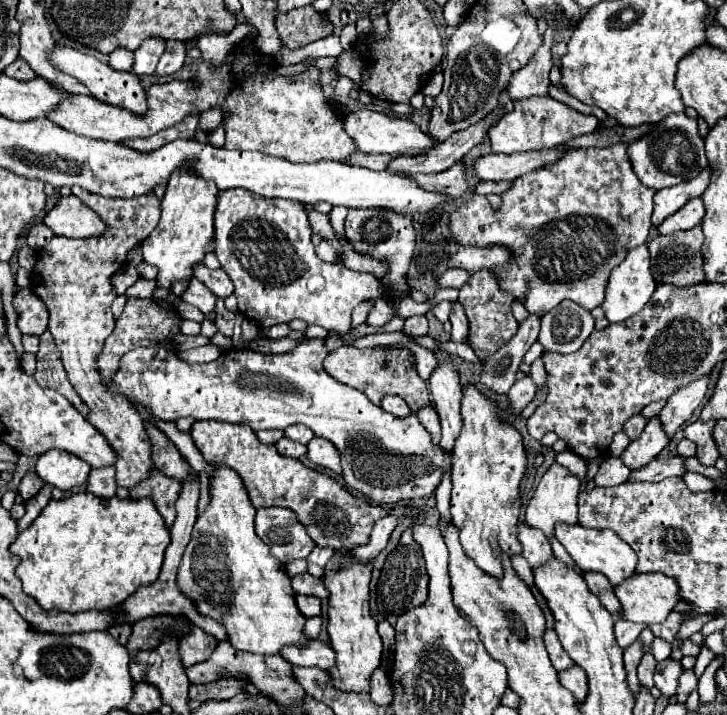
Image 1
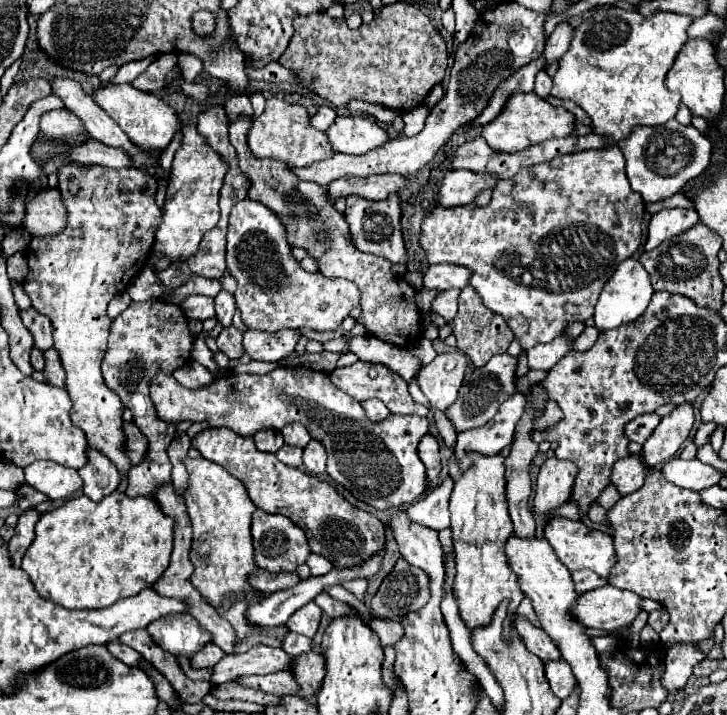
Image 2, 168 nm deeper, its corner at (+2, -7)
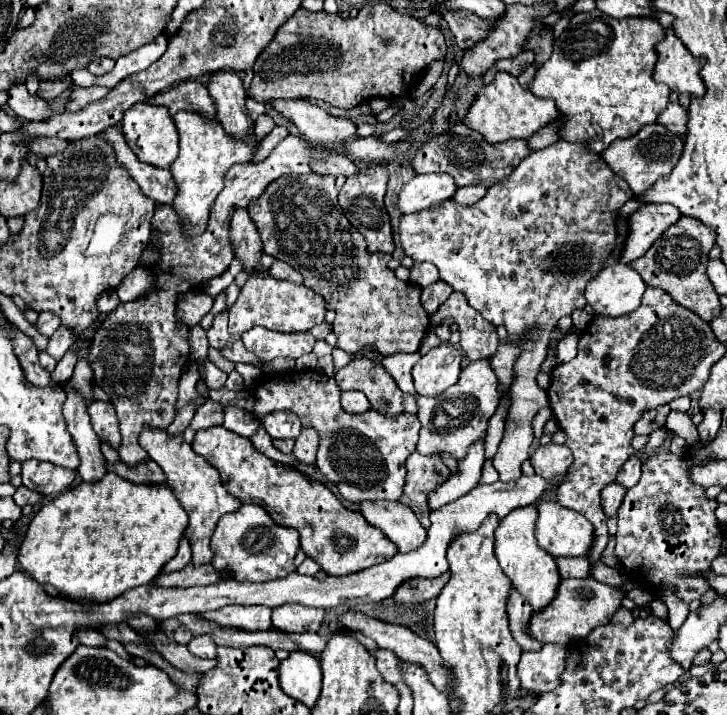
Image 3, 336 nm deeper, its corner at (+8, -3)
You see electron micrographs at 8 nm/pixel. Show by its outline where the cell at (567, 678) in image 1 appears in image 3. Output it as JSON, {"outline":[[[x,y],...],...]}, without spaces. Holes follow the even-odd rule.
{"outline":[[[544,644],[538,652],[522,652],[518,664],[518,676],[522,688],[532,692],[550,692],[560,684],[560,672],[564,670],[564,644]]]}

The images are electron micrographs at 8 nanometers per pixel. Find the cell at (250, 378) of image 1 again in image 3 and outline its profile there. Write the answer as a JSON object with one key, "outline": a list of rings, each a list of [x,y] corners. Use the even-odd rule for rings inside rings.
{"outline":[[[314,370],[296,372],[296,380],[292,376],[280,376],[280,380],[260,382],[256,386],[256,406],[254,414],[264,416],[274,410],[290,410],[294,412],[302,426],[312,426],[320,434],[320,446],[318,446],[318,470],[338,486],[338,492],[342,498],[350,502],[364,502],[364,500],[398,500],[400,492],[404,490],[406,480],[406,458],[416,450],[418,430],[420,422],[414,414],[404,414],[398,418],[382,416],[374,410],[368,410],[364,414],[348,414],[344,412],[340,404],[340,388],[334,378],[328,378],[324,374],[318,374]]]}

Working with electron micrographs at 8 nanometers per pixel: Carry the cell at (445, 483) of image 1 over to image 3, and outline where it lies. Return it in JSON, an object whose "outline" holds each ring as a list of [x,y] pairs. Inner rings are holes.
{"outline":[[[446,344],[432,348],[416,362],[412,370],[416,392],[422,396],[438,396],[448,386],[456,384],[462,370],[460,362],[462,362],[460,348]]]}

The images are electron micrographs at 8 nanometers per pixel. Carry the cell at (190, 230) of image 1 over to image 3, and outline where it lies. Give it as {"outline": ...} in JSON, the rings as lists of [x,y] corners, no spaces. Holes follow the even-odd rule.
{"outline":[[[178,112],[174,116],[174,124],[180,134],[180,156],[176,158],[176,164],[172,164],[170,172],[178,184],[178,194],[174,200],[174,210],[180,218],[184,218],[184,230],[190,236],[196,236],[204,232],[210,206],[218,192],[224,188],[224,176],[236,162],[250,162],[256,142],[260,142],[264,136],[268,136],[274,128],[274,122],[270,116],[260,116],[260,120],[254,126],[254,138],[242,140],[228,136],[224,128],[218,122],[208,122],[204,116],[196,112]]]}

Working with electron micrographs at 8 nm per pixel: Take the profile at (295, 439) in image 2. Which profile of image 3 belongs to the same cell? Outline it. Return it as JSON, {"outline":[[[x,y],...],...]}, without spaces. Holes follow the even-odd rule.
{"outline":[[[270,412],[260,418],[262,428],[272,436],[272,438],[296,438],[300,434],[300,420],[292,412]]]}

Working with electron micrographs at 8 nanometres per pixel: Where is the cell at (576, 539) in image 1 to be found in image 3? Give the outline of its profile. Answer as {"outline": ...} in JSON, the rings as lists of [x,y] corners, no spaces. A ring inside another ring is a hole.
{"outline":[[[540,500],[536,508],[536,540],[542,550],[554,558],[586,556],[594,540],[594,528],[584,516],[554,500]]]}

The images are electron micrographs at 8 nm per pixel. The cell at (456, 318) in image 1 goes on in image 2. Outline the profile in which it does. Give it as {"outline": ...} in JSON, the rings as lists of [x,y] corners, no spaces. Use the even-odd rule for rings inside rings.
{"outline":[[[452,288],[452,290],[442,292],[442,294],[432,302],[432,310],[438,312],[448,324],[456,318],[456,300],[458,300],[458,294],[460,294],[460,290],[458,290],[458,288]]]}

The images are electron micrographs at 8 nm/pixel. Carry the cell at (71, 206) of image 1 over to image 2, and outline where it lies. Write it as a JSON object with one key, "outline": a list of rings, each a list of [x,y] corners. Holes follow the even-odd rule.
{"outline":[[[46,188],[26,204],[22,226],[32,236],[56,236],[66,228],[66,206],[56,188]]]}

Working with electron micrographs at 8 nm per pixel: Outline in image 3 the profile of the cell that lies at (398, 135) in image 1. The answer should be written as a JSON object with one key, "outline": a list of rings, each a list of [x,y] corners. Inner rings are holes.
{"outline":[[[272,100],[272,108],[288,118],[310,142],[344,142],[356,134],[352,120],[334,118],[306,100]]]}

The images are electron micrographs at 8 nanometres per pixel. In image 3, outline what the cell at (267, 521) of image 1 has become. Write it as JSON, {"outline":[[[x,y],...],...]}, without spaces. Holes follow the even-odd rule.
{"outline":[[[242,504],[236,512],[226,514],[218,520],[210,540],[214,552],[212,566],[222,580],[232,578],[238,582],[268,582],[284,578],[296,570],[294,556],[300,548],[298,532],[294,528],[282,528],[272,524],[272,518],[258,504]]]}

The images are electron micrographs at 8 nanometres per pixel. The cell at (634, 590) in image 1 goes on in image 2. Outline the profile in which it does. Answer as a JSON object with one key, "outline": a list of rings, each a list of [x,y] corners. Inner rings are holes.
{"outline":[[[612,584],[590,590],[578,596],[572,608],[574,618],[578,618],[588,628],[616,632],[628,628],[642,610],[642,596],[630,590],[620,590]]]}

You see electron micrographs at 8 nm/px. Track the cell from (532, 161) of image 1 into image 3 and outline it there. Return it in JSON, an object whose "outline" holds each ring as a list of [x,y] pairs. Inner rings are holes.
{"outline":[[[416,174],[402,186],[398,194],[398,210],[402,214],[414,214],[450,200],[454,192],[456,184],[448,174]]]}

